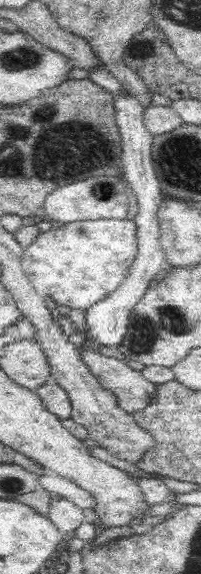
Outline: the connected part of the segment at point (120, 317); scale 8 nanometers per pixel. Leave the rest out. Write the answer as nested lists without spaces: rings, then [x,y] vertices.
[[[112,94],[115,106],[115,123],[118,126],[121,137],[121,167],[124,168],[126,184],[134,191],[138,198],[139,211],[135,217],[138,224],[136,259],[132,263],[128,277],[112,293],[109,293],[102,301],[98,301],[86,310],[85,322],[88,324],[88,335],[92,346],[104,345],[104,347],[120,347],[124,335],[128,331],[130,313],[136,303],[142,299],[150,282],[165,264],[165,255],[159,239],[158,213],[165,196],[161,188],[151,160],[151,145],[153,136],[143,124],[143,107],[136,97],[127,94]]]

